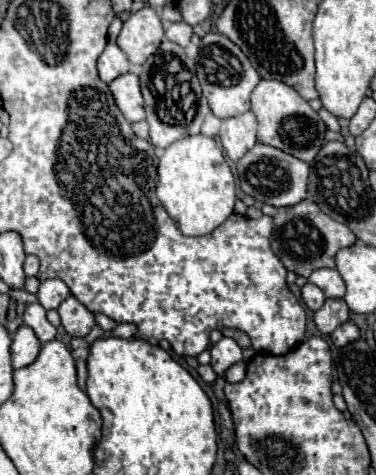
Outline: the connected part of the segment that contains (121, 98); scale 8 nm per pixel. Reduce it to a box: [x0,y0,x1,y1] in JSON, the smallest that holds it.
[109,73,145,123]

